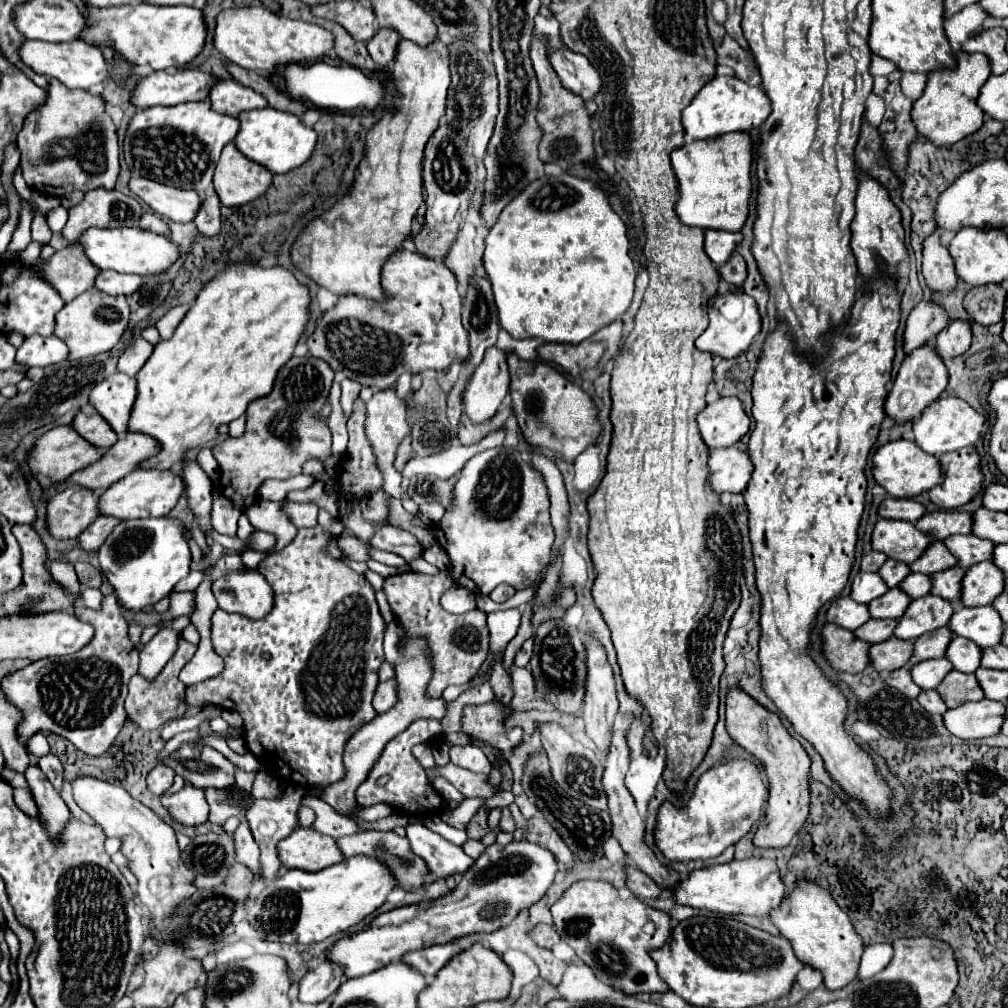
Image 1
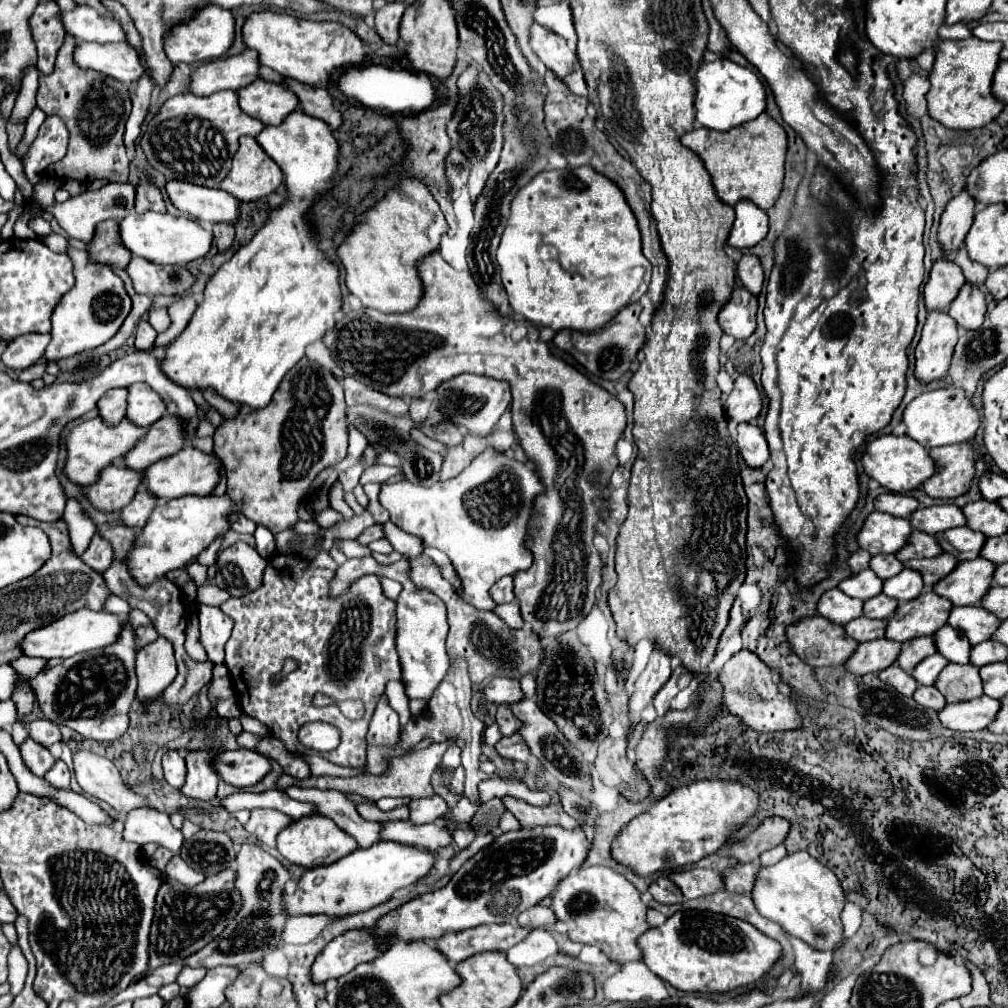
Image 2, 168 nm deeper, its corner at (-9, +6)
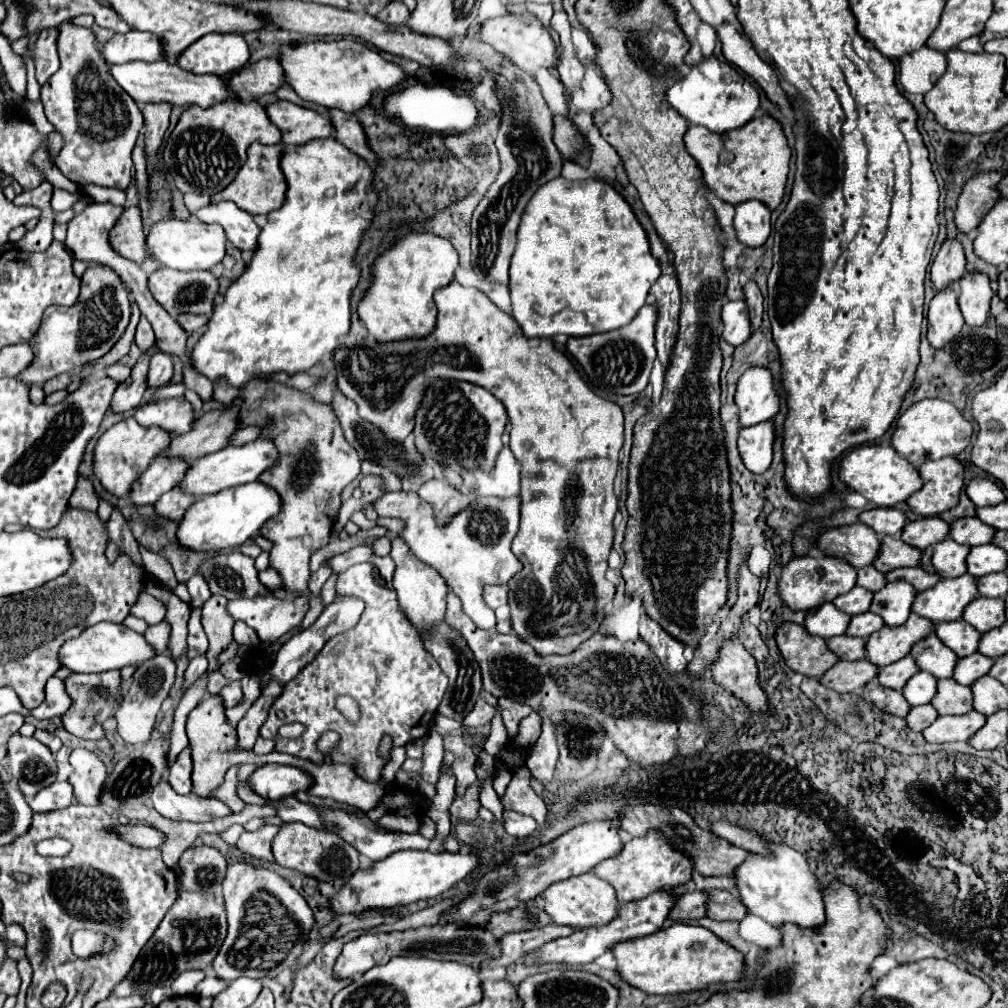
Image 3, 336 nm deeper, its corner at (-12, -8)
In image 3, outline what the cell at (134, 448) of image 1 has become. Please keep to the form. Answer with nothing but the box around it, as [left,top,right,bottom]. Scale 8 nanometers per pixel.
[166,399,242,461]

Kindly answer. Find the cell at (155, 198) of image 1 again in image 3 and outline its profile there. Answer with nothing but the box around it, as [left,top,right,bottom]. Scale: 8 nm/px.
[194,201,260,249]

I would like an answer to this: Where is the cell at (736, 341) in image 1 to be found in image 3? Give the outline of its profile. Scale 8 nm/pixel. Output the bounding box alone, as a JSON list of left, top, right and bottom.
[722,301,752,347]

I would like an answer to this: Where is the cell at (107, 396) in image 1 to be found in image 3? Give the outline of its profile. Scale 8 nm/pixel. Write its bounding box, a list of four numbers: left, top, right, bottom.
[134,397,194,435]

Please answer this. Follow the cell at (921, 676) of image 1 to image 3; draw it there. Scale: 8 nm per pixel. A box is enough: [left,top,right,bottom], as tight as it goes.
[902,671,936,707]

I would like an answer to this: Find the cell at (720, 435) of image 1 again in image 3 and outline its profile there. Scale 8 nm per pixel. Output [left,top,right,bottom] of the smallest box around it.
[734,367,780,427]

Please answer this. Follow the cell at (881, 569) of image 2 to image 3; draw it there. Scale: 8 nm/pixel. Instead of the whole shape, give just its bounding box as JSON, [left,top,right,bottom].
[858,567,886,591]

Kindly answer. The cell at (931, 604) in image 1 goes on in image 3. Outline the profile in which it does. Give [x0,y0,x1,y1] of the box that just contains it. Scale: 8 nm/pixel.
[866,613,936,667]

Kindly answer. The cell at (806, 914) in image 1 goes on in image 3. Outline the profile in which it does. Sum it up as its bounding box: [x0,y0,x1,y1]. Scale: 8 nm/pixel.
[736,843,826,929]

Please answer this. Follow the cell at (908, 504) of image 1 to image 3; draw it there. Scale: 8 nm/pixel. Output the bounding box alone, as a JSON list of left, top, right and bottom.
[860,507,906,535]

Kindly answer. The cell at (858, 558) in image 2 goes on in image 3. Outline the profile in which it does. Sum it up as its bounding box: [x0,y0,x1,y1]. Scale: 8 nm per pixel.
[780,557,858,611]

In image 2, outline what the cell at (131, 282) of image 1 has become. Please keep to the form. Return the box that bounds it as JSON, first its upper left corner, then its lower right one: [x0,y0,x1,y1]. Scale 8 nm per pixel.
[127,257,197,295]

